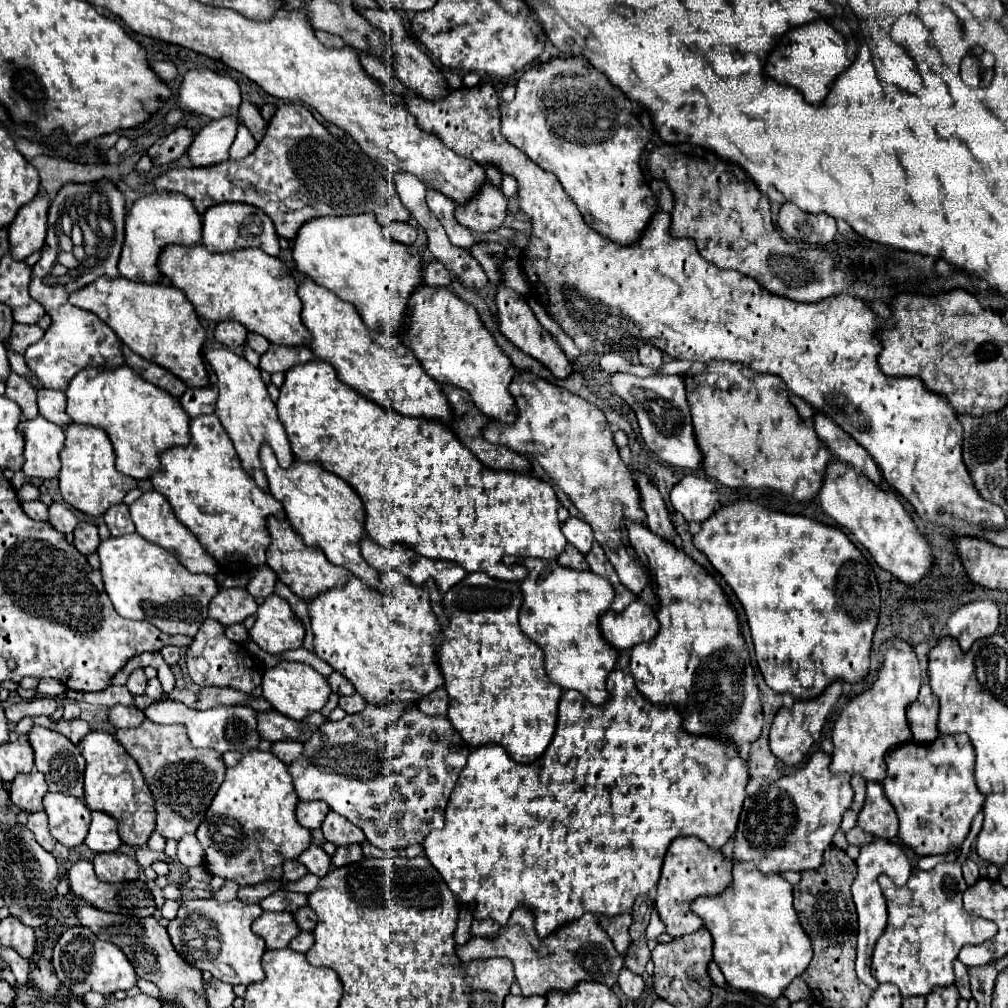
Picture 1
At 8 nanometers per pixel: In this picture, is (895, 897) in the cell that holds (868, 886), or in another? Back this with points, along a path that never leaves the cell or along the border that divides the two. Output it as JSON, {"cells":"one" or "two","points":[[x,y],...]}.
{"cells":"two","points":[[872,973],[871,957],[873,956],[873,949],[887,926],[887,904],[878,878],[881,875],[886,875],[900,887],[908,881],[912,868]]}

